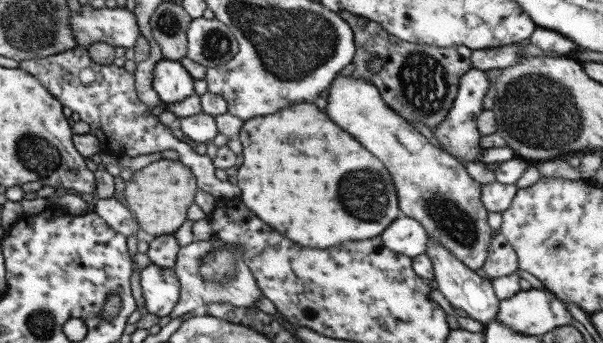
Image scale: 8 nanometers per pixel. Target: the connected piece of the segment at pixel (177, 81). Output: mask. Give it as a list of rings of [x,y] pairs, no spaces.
[[[162,59],[155,64],[152,86],[163,104],[175,104],[193,96],[194,82],[179,61]]]

